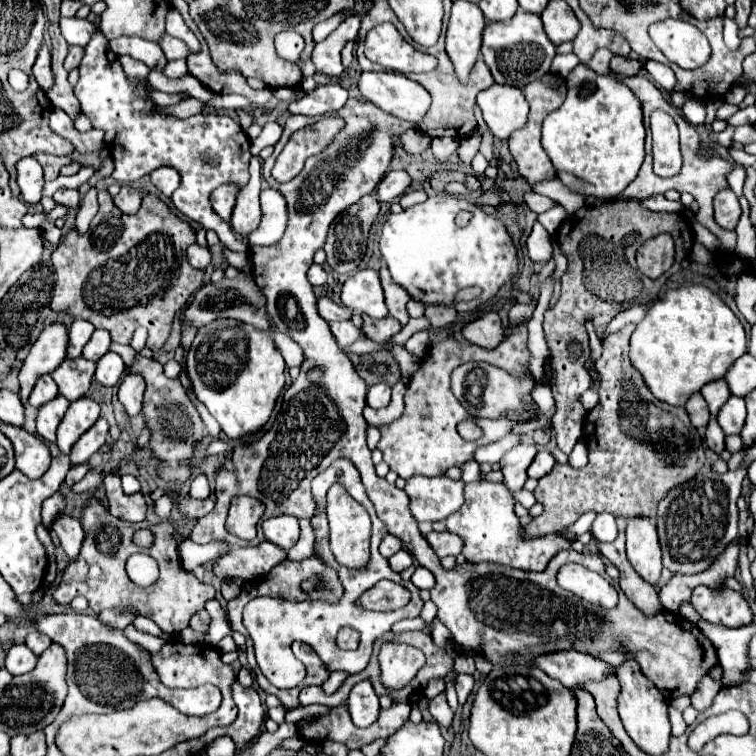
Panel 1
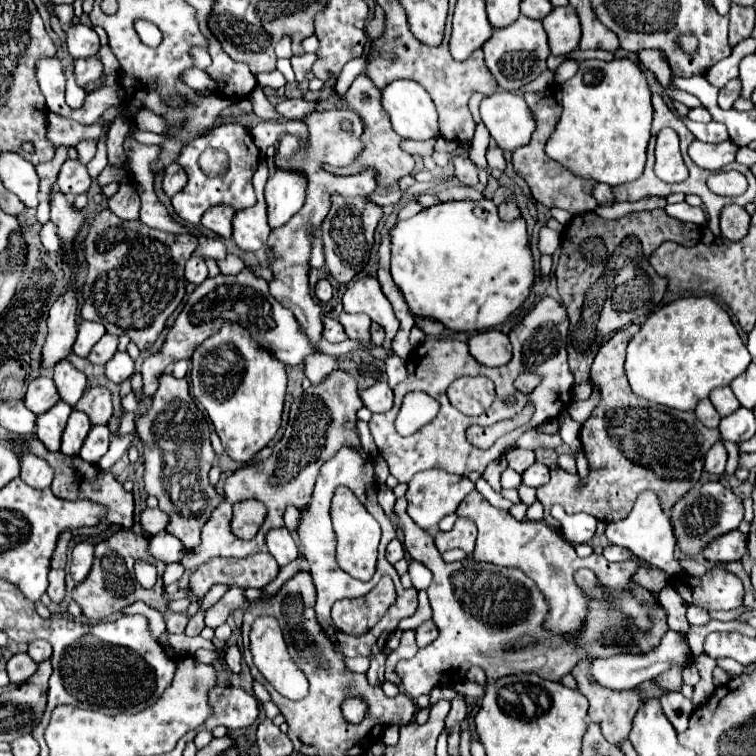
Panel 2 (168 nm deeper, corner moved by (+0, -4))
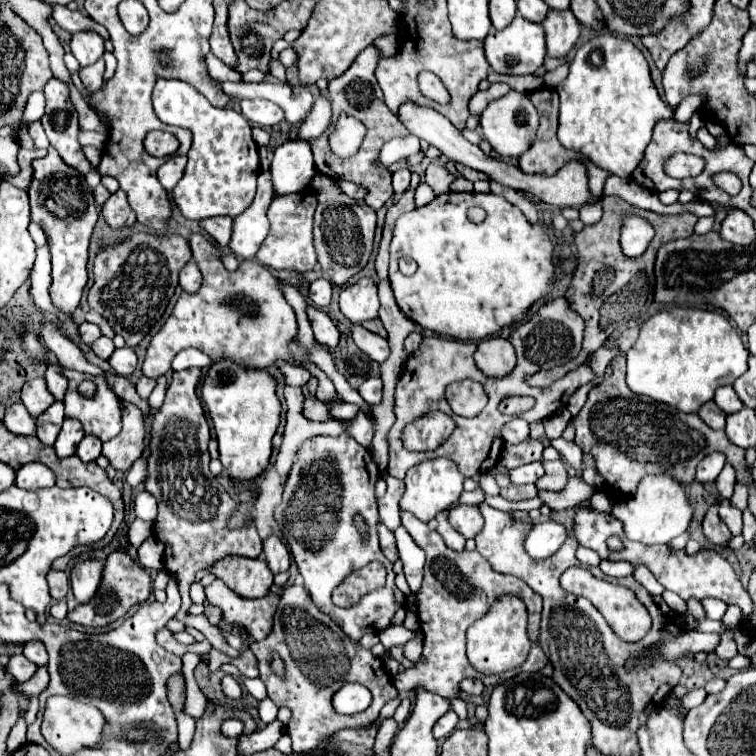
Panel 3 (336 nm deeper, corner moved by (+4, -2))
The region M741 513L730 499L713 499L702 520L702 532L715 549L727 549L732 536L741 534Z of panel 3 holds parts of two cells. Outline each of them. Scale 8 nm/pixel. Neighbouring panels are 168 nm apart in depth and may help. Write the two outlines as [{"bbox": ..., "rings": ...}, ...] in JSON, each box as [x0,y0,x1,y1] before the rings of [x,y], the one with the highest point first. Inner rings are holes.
[{"bbox":[712,499,742,536],"rings":[[[713,499],[712,503],[716,504],[718,514],[721,520],[726,523],[731,531],[732,536],[738,536],[742,530],[741,509],[738,509],[731,503],[730,499]]]},{"bbox":[702,503,732,549],"rings":[[[712,503],[704,516],[705,518],[702,520],[703,535],[715,549],[727,549],[729,541],[732,539],[732,534],[726,523],[720,519],[716,504]]]}]

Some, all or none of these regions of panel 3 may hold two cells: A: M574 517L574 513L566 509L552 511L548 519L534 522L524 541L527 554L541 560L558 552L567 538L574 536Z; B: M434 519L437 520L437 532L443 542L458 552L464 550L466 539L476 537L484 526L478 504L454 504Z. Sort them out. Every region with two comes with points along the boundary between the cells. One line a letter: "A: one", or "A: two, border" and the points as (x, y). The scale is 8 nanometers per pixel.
A: two, border (548, 519), (559, 522), (566, 529), (568, 536)
B: two, border (450, 508), (447, 511), (447, 521), (466, 538)

